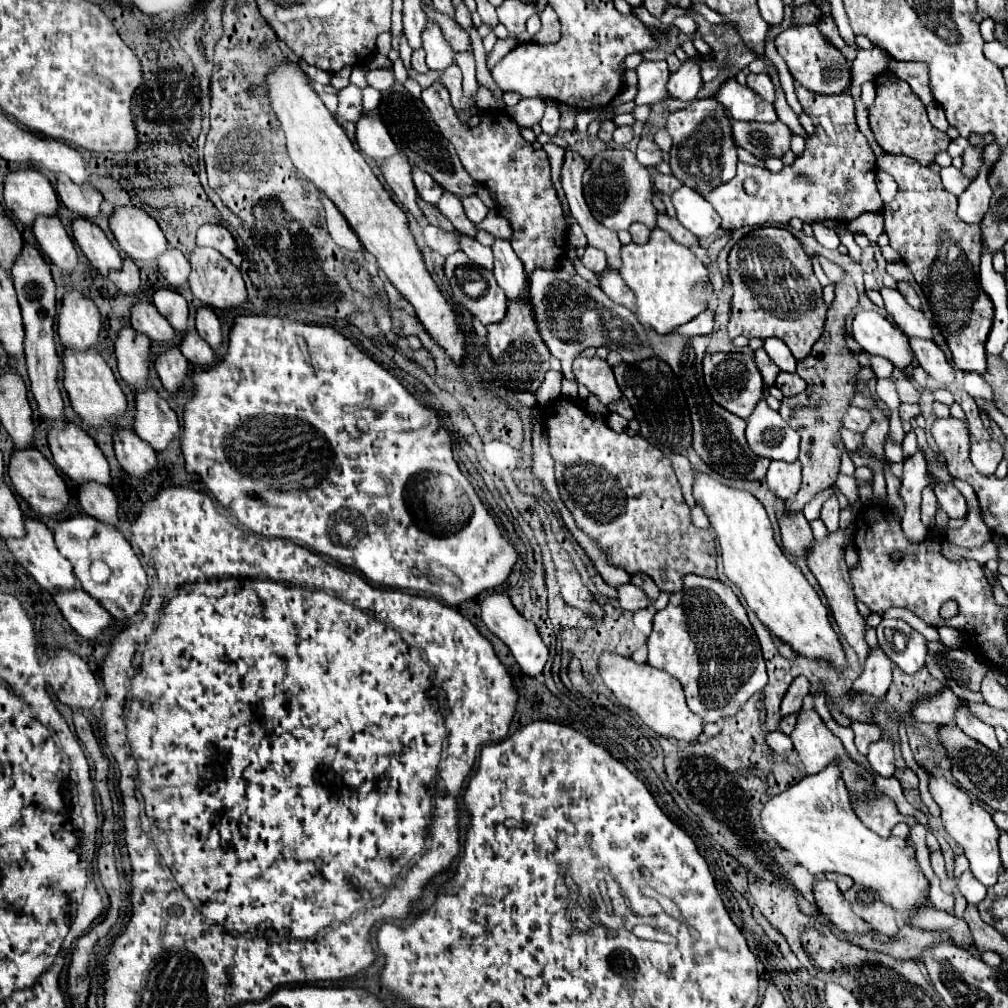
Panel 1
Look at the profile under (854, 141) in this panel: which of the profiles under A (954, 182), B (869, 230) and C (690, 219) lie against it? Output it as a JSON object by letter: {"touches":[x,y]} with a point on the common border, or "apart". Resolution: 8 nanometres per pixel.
{"A":"apart","B":{"touches":[862,212]},"C":{"touches":[714,209]}}

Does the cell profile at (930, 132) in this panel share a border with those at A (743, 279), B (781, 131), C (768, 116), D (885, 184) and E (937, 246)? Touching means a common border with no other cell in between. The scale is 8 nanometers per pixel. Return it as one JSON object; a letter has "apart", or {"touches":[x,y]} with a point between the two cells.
{"A":"apart","B":"apart","C":"apart","D":"apart","E":{"touches":[910,157]}}

